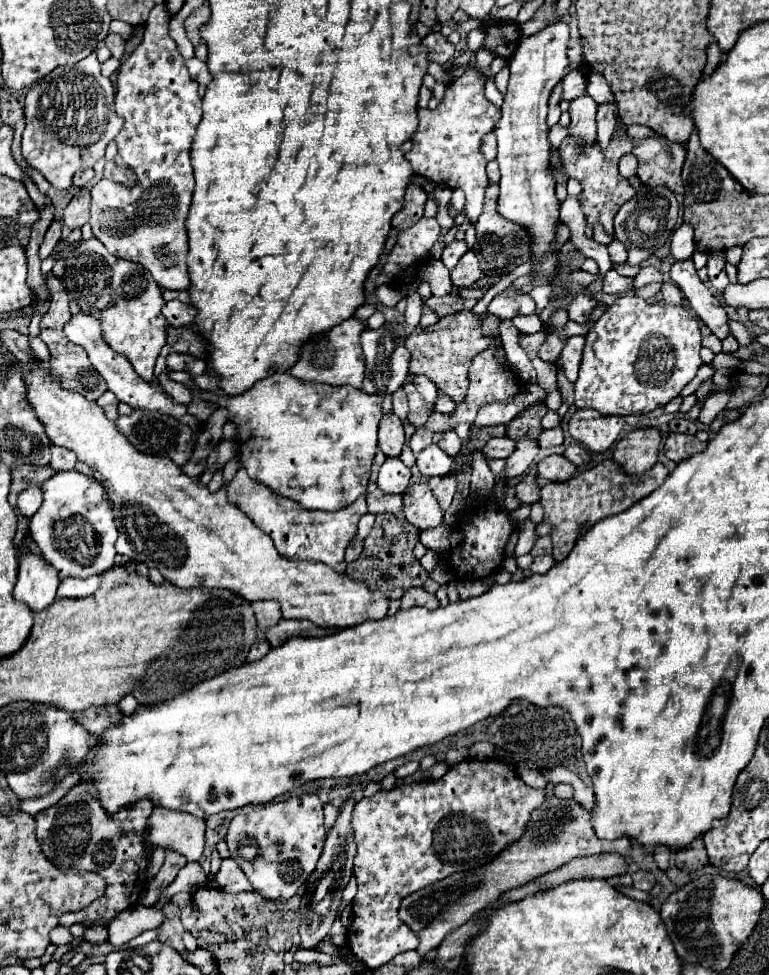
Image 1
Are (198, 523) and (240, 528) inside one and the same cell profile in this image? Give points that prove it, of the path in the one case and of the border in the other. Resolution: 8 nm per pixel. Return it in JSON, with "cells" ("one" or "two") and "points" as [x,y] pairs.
{"cells":"one","points":[[226,531]]}

